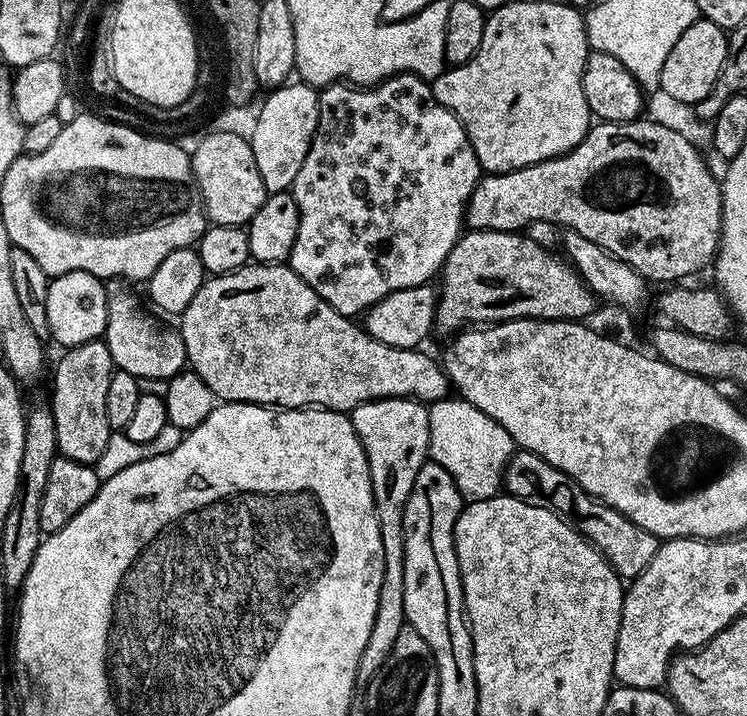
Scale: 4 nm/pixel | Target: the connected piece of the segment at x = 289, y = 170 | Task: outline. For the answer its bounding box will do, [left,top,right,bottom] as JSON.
[250,82,320,194]

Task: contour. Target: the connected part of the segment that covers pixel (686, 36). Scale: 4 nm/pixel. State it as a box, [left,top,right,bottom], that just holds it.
[660,18,728,106]

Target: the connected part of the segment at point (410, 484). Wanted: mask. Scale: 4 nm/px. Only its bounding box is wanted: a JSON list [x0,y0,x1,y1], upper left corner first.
[350,396,430,682]

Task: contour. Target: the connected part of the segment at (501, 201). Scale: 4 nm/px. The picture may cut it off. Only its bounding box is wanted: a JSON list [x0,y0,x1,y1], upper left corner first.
[466,118,722,282]

